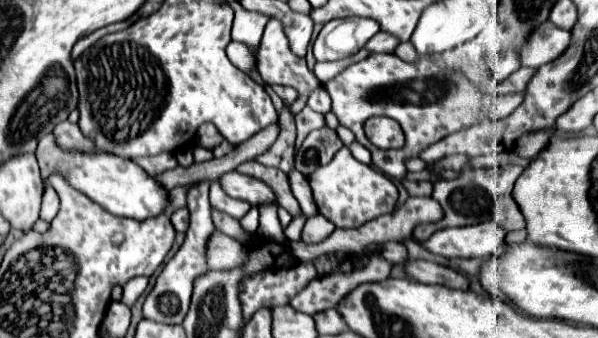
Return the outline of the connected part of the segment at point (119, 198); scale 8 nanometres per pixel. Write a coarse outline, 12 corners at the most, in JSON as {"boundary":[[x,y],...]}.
{"boundary":[[44,135],[36,159],[46,179],[72,187],[106,211],[158,217],[168,189],[134,161],[64,151]]}

